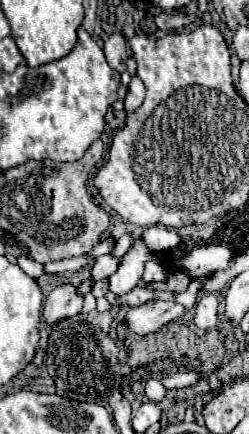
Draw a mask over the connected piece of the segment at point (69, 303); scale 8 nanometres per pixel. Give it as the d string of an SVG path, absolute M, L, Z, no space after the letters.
M61 282L45 300L43 318L53 326L63 318L73 318L83 308L83 296L77 292L77 286L69 282Z

